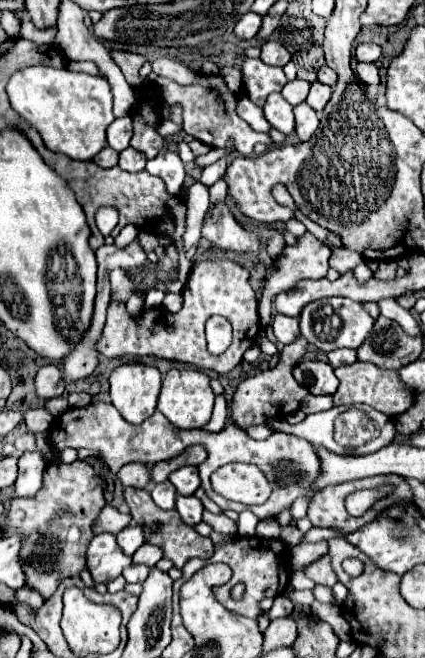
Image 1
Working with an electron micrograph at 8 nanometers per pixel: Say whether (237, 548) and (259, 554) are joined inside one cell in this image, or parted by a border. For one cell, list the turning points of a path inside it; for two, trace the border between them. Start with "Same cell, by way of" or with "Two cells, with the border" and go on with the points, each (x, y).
Same cell, by way of (247, 548)

